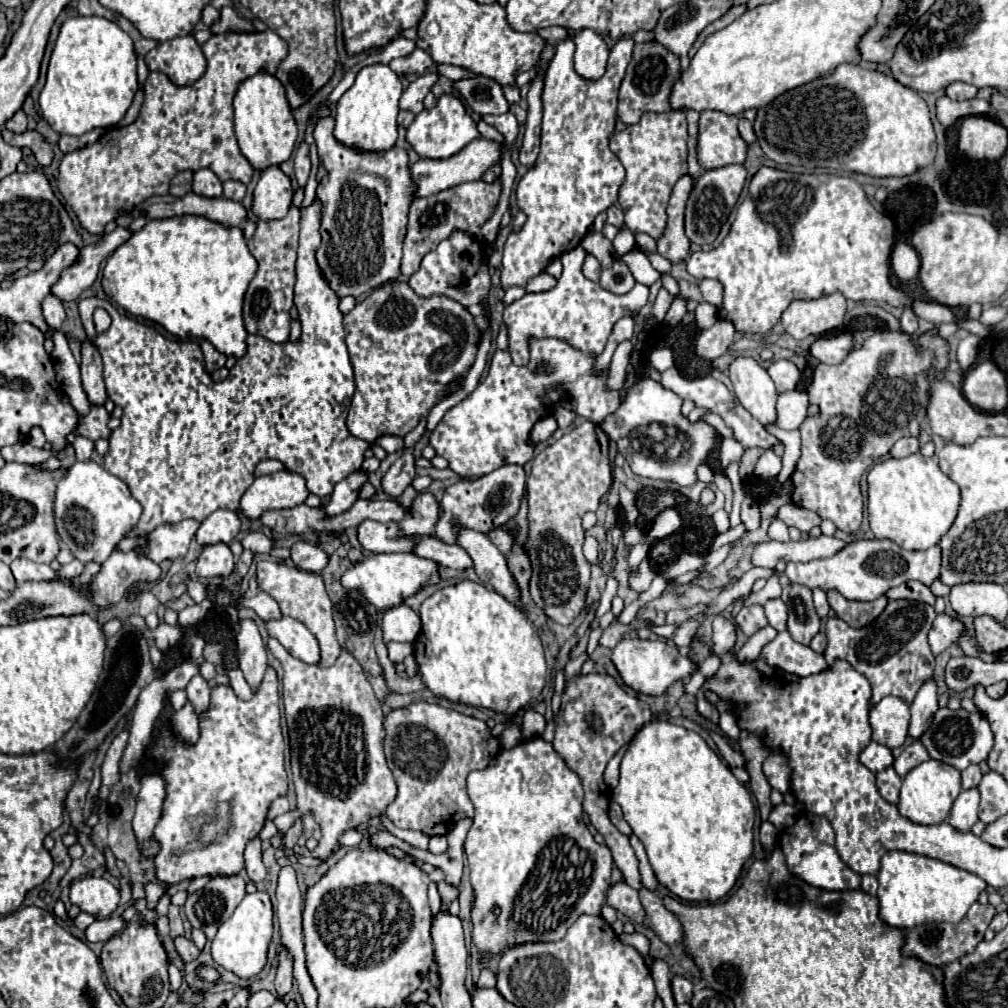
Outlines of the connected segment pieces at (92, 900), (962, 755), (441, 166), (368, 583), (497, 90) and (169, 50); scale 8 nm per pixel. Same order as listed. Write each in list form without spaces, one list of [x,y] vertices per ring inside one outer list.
[[[86,876],[74,880],[70,886],[70,902],[96,918],[108,918],[118,908],[118,900],[118,888],[104,878]]]
[[[940,708],[934,714],[932,726],[922,734],[920,740],[924,742],[924,746],[928,748],[928,754],[934,760],[952,764],[958,770],[964,770],[970,764],[980,764],[982,760],[986,760],[992,750],[992,744],[994,744],[994,736],[992,736],[988,720],[982,714],[972,714],[962,708],[960,710]]]
[[[478,138],[474,142],[470,142],[466,148],[462,148],[458,154],[446,158],[446,160],[428,160],[428,158],[420,158],[418,162],[410,164],[410,174],[414,178],[416,184],[416,198],[426,198],[426,196],[434,196],[442,190],[454,188],[458,184],[464,182],[474,182],[480,180],[482,174],[500,160],[500,146],[492,140],[486,138]]]
[[[372,554],[364,558],[362,562],[354,564],[352,570],[346,570],[342,576],[344,588],[360,590],[370,604],[374,604],[380,610],[392,608],[402,604],[406,598],[414,596],[426,586],[434,586],[440,582],[440,566],[434,560],[418,558],[414,554]]]
[[[472,76],[462,78],[452,84],[452,88],[458,92],[462,100],[470,106],[472,112],[484,116],[484,114],[504,114],[510,110],[502,86],[486,76]]]
[[[192,34],[158,44],[146,54],[146,64],[150,70],[168,74],[178,86],[194,84],[206,72],[206,58]]]

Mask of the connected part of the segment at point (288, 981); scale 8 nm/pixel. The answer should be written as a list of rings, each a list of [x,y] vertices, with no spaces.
[[[282,948],[280,954],[278,954],[278,972],[276,972],[276,990],[278,990],[278,996],[284,996],[290,988],[292,988],[292,956],[288,952],[288,948]]]

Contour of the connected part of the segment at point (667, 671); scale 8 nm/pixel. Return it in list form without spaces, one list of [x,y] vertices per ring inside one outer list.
[[[624,638],[612,650],[612,662],[624,684],[646,696],[662,696],[670,684],[688,678],[698,670],[698,666],[688,656],[682,656],[674,644],[668,644],[664,640],[652,640],[646,644],[642,638]]]

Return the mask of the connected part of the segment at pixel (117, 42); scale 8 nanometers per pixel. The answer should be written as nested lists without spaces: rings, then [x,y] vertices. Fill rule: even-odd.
[[[74,16],[62,24],[38,100],[42,116],[52,130],[80,136],[94,128],[114,126],[124,118],[136,90],[134,42],[118,24],[98,16]]]

